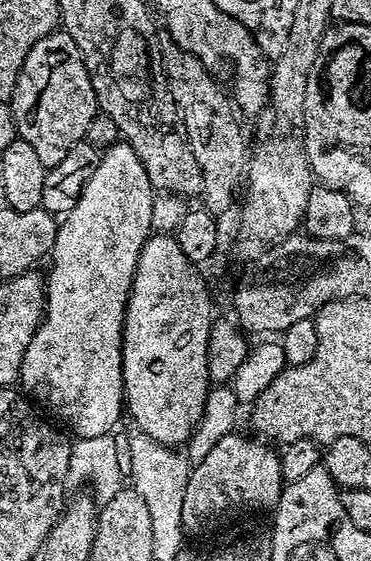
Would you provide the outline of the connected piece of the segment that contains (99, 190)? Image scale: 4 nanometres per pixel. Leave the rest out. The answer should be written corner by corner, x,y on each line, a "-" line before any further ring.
126,143
109,145
107,149
100,153
100,162
96,164
94,175
90,175
90,179
86,183
86,187
82,191
78,203
74,203
74,207
56,227
56,238
54,239
54,247
50,254
52,270
49,271
48,277
46,273
44,316
40,318
40,326
37,327
36,334
30,339
30,347
26,347
26,355
22,355
22,367
20,368
18,385
45,414
53,413
53,415
48,415
55,418
69,434
75,435
77,438
112,433
113,430
115,430
115,425
120,421
120,413
122,417
126,409
124,399
124,368
122,367
124,312
128,306
128,296
132,290
132,280
136,274
138,255
142,251
142,247
147,243
150,234
153,232
152,224
150,223
150,207
152,206
153,196
154,190
150,179
146,175
146,167
142,167
142,159
138,159
134,147
130,147

